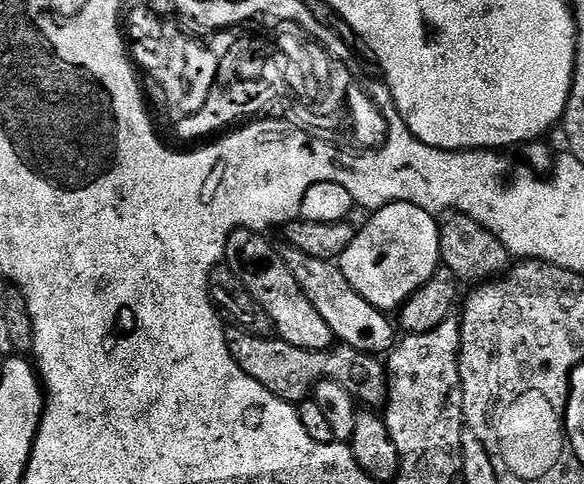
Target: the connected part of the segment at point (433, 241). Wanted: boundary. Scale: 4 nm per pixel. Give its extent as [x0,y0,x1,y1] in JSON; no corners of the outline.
[339,204,442,314]

